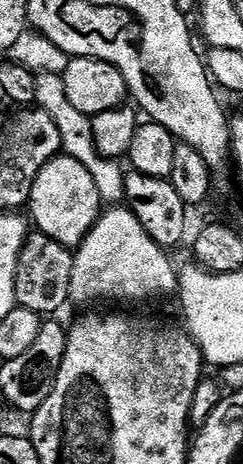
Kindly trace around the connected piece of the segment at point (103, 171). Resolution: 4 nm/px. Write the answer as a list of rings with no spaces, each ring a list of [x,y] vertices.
[[[42,73],[36,84],[36,105],[42,112],[50,114],[59,129],[62,153],[75,158],[86,166],[88,172],[95,178],[96,189],[100,192],[102,203],[117,206],[125,201],[126,171],[121,170],[118,161],[103,159],[97,154],[94,146],[94,130],[92,119],[76,110],[67,99],[66,87],[63,86],[62,75]]]

